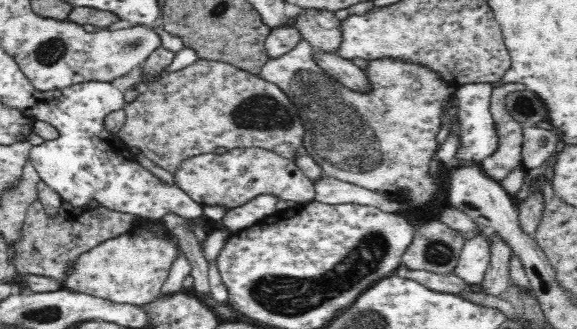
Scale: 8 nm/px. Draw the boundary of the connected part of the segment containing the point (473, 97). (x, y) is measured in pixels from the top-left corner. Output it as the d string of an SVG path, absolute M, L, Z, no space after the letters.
M493 83L462 84L456 87L454 94L457 101L457 122L459 122L459 147L455 158L460 165L467 163L481 164L496 152L498 146L498 133L490 110L490 98L493 92Z

